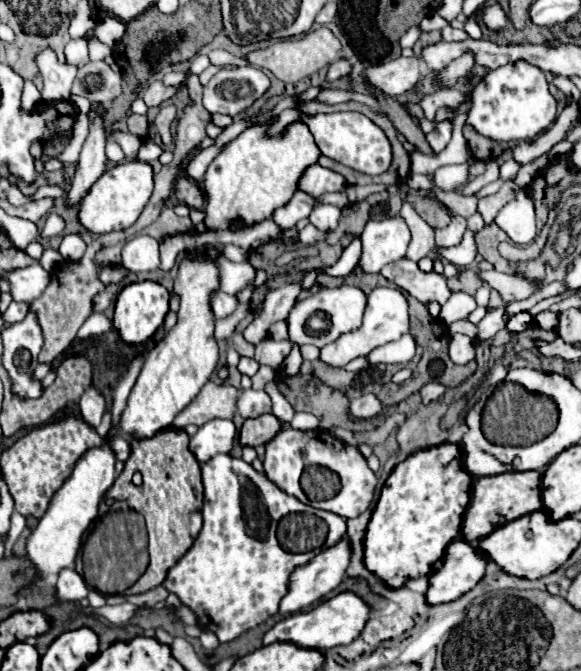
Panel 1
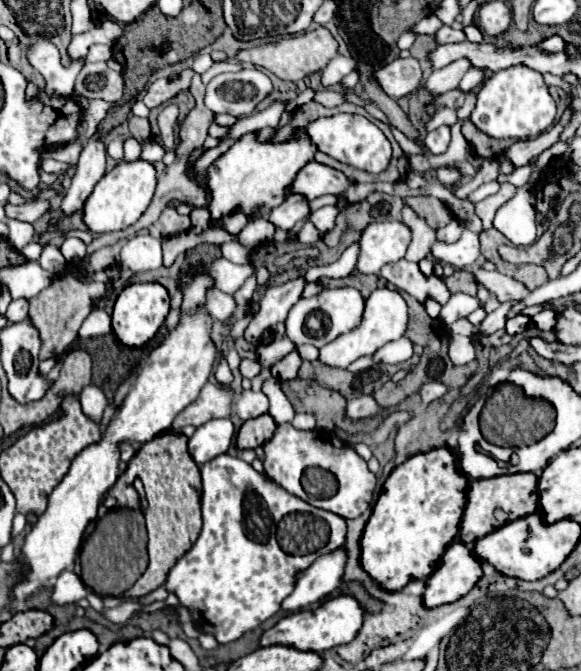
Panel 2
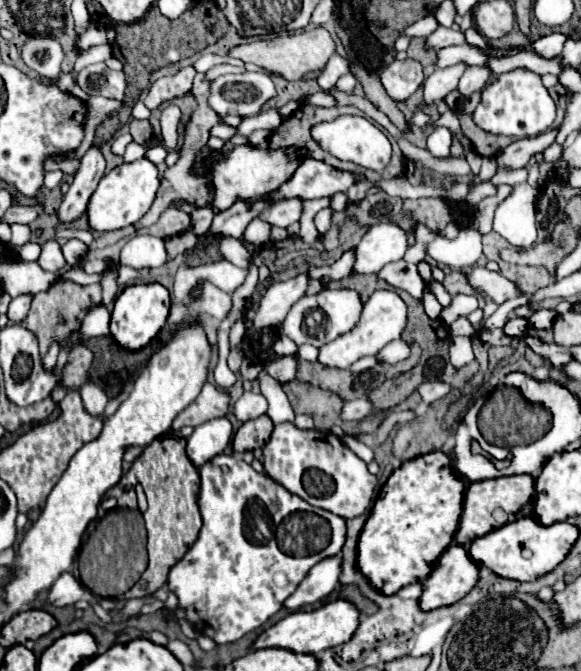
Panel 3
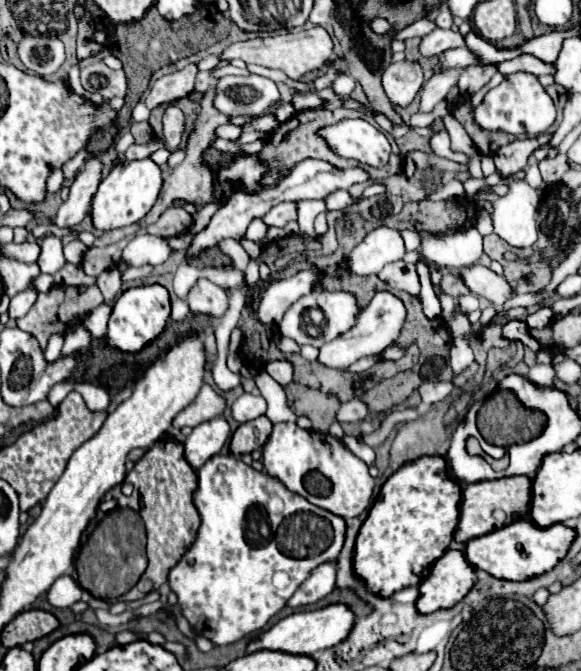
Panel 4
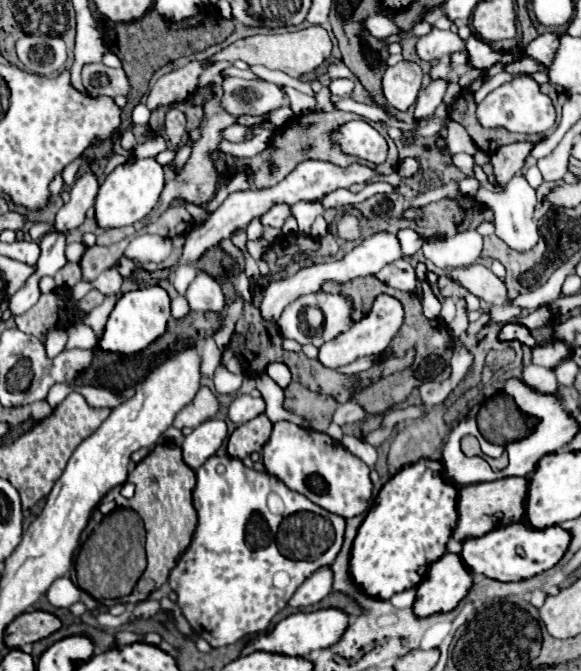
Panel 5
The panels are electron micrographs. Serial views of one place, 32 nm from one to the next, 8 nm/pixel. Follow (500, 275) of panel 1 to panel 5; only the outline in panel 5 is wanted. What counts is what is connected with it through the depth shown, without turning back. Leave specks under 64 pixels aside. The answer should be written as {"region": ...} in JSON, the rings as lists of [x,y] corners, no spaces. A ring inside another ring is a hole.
{"region":[[[482,264],[456,268],[448,274],[456,282],[460,282],[468,292],[472,292],[474,296],[478,296],[494,306],[502,306],[508,300],[508,290],[506,290],[504,280],[500,280],[492,270],[488,270]]]}

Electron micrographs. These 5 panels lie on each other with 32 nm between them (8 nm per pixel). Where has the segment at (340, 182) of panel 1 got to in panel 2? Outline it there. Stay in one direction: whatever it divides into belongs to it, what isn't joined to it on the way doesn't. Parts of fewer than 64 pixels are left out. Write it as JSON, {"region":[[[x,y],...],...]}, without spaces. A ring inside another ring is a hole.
{"region":[[[308,162],[296,176],[292,184],[294,194],[304,194],[314,200],[324,194],[344,194],[352,182],[338,170],[322,166],[318,162]]]}

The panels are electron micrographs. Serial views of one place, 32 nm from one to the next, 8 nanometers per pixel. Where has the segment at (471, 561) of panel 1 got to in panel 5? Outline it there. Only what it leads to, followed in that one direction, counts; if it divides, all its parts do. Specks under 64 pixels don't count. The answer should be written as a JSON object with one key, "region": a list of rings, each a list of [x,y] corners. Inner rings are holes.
{"region":[[[446,552],[440,560],[436,560],[436,564],[432,564],[428,576],[418,584],[414,614],[424,618],[436,612],[454,610],[468,594],[470,586],[472,572],[464,568],[460,554]]]}

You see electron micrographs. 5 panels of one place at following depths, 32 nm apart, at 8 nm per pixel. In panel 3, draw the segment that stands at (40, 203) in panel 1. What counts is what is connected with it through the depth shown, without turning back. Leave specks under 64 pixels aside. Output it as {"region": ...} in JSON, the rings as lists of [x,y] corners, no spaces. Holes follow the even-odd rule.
{"region":[[[34,204],[34,206],[10,206],[4,214],[4,222],[12,224],[12,222],[18,222],[18,224],[30,224],[34,222],[40,214],[44,212],[44,206],[42,204]]]}

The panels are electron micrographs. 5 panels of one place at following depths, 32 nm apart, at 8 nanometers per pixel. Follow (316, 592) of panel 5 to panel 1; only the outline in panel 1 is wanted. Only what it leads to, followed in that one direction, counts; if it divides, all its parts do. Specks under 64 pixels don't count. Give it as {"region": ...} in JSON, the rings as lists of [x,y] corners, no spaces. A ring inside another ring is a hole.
{"region":[[[344,536],[344,540],[340,540],[340,544],[334,544],[332,548],[324,548],[324,552],[318,552],[308,564],[294,568],[290,582],[288,582],[288,592],[280,600],[278,612],[284,616],[296,614],[296,612],[308,608],[310,604],[314,604],[316,600],[322,600],[324,596],[328,596],[342,582],[350,556],[352,556],[352,548],[348,548],[348,536]]]}

